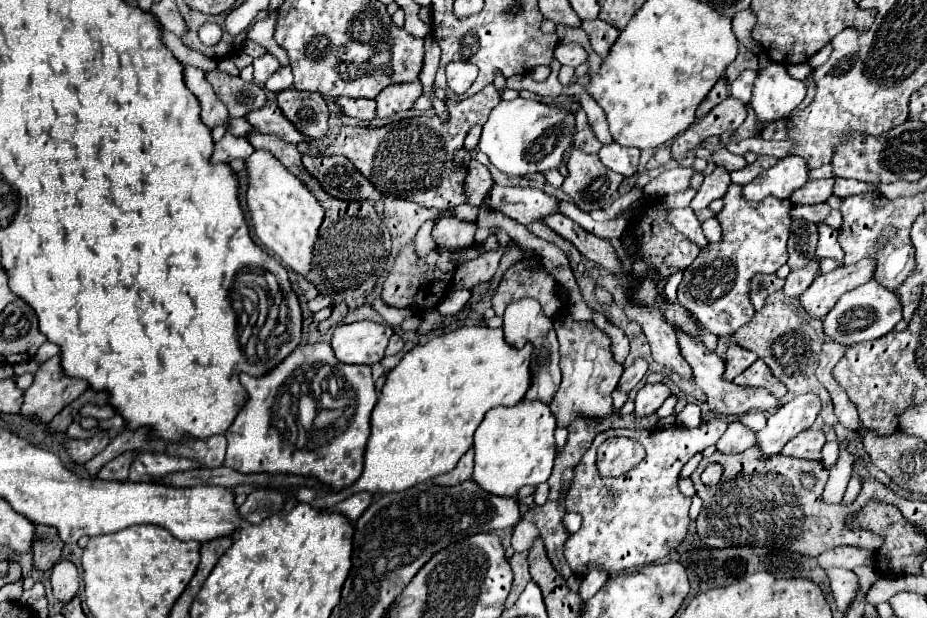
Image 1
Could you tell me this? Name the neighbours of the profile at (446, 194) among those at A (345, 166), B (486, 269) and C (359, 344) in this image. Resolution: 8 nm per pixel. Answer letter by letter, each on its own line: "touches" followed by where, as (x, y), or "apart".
A: touches (358, 170)
B: apart
C: apart

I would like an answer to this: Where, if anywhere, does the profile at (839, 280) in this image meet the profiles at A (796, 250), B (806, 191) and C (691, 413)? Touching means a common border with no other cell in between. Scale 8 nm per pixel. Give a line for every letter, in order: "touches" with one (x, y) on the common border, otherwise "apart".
A: apart
B: apart
C: apart

